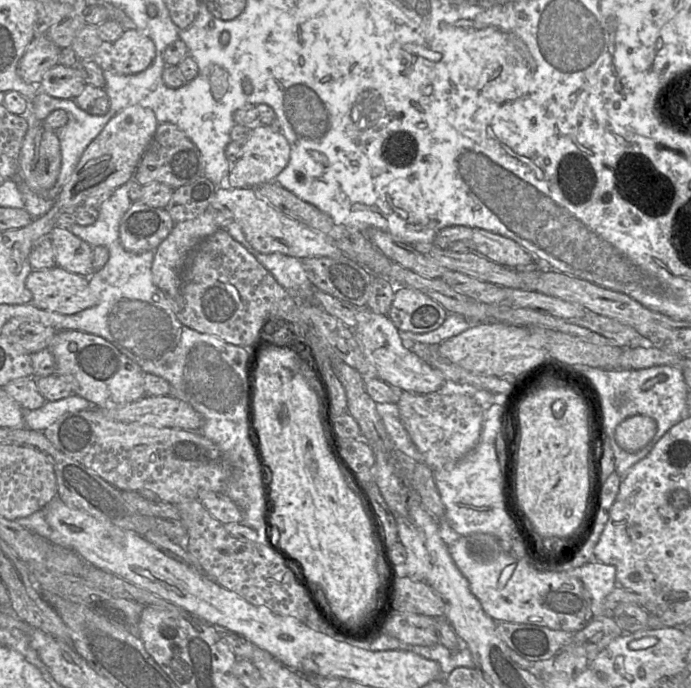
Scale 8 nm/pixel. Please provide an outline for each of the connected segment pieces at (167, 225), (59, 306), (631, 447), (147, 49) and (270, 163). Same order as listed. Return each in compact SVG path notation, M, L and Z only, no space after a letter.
M135 201L120 221L119 241L127 252L155 250L174 225L165 208L154 208Z
M57 266L33 270L26 279L32 303L43 310L66 315L76 314L97 304L98 298L89 287L89 277L68 272Z
M635 415L623 420L615 429L616 445L622 450L634 453L653 439L657 432L656 421L646 415Z
M125 29L113 42L111 68L119 74L135 74L149 67L156 57L156 47L151 38L138 29Z
M255 124L251 129L248 141L243 145L242 157L232 164L225 183L231 188L256 188L272 182L286 168L290 156L289 142L280 130Z

